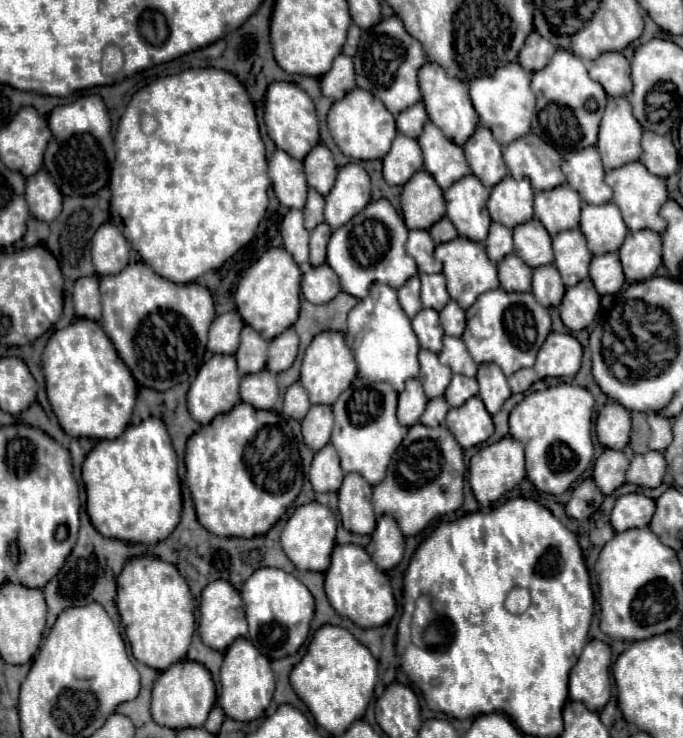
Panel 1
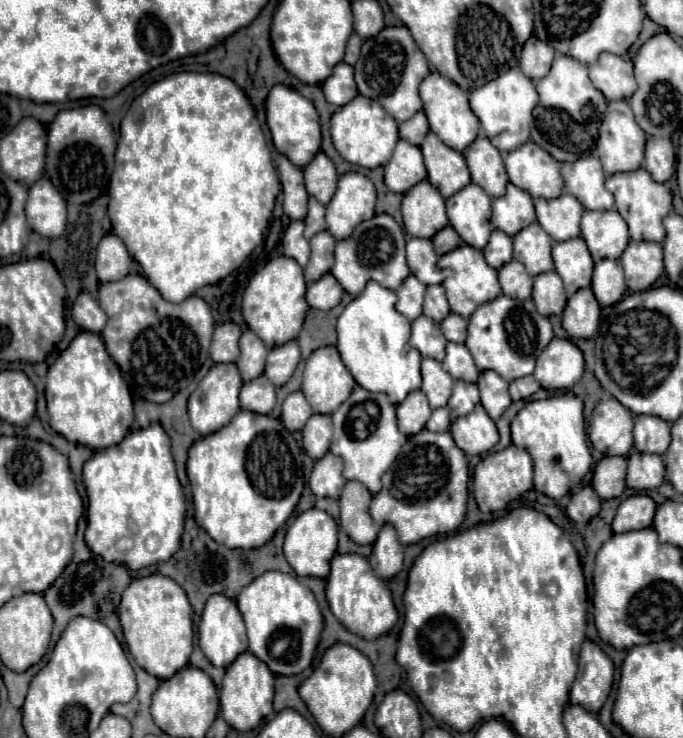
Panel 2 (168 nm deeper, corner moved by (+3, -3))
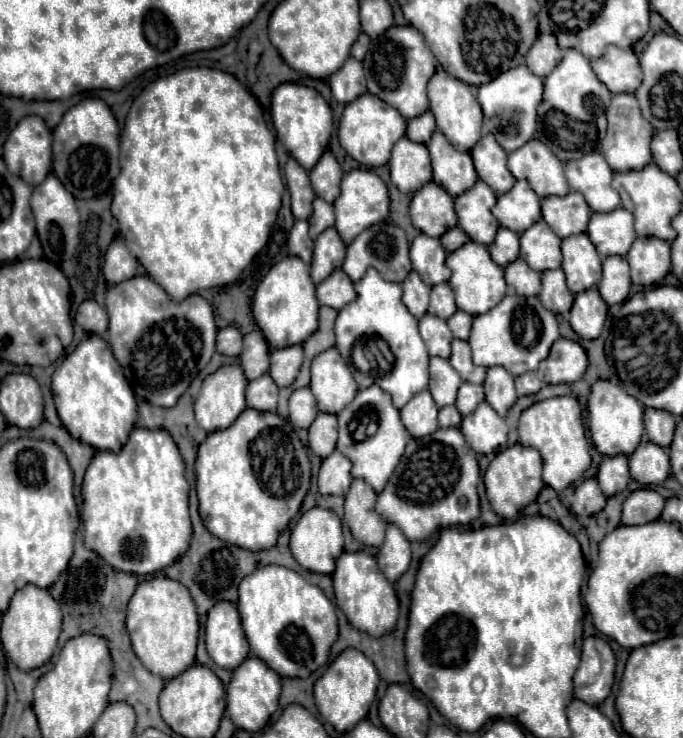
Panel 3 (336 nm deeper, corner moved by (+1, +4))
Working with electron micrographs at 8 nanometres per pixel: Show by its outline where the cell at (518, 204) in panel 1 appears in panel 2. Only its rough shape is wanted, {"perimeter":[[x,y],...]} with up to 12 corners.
{"perimeter":[[514,184],[492,200],[490,222],[510,236],[536,220],[526,190]]}

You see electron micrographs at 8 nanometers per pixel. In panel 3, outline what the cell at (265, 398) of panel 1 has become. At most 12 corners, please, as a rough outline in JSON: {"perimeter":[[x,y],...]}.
{"perimeter":[[268,373],[248,383],[248,407],[274,413],[278,387]]}

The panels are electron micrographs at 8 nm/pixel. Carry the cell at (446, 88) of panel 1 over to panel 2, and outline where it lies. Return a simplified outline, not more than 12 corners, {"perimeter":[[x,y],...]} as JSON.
{"perimeter":[[432,70],[420,86],[430,130],[464,152],[478,134],[468,92]]}

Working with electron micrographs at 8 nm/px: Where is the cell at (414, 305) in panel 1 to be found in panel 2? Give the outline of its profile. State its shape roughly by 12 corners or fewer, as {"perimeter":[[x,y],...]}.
{"perimeter":[[414,276],[396,290],[396,310],[408,320],[422,314],[426,284]]}

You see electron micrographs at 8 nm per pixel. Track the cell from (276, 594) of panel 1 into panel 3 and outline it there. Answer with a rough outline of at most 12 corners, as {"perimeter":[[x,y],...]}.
{"perimeter":[[300,573],[240,583],[252,655],[280,677],[324,667],[338,619]]}

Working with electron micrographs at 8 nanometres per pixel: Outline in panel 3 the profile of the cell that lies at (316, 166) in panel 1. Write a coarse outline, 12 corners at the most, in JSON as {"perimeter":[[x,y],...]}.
{"perimeter":[[326,151],[310,171],[318,197],[334,203],[340,195],[342,167]]}

